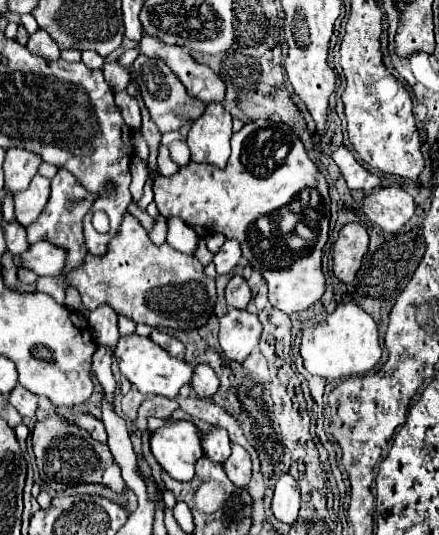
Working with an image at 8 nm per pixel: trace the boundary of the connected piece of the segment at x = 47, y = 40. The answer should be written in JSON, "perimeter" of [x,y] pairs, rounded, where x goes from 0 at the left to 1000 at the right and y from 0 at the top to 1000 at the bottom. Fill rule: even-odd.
{"perimeter":[[[82,56],[82,60],[68,67],[59,90],[64,90],[73,101],[96,105],[96,108],[105,108],[105,112],[132,112],[132,108],[137,108],[137,93],[132,93],[128,79],[109,67],[105,56]]]}

